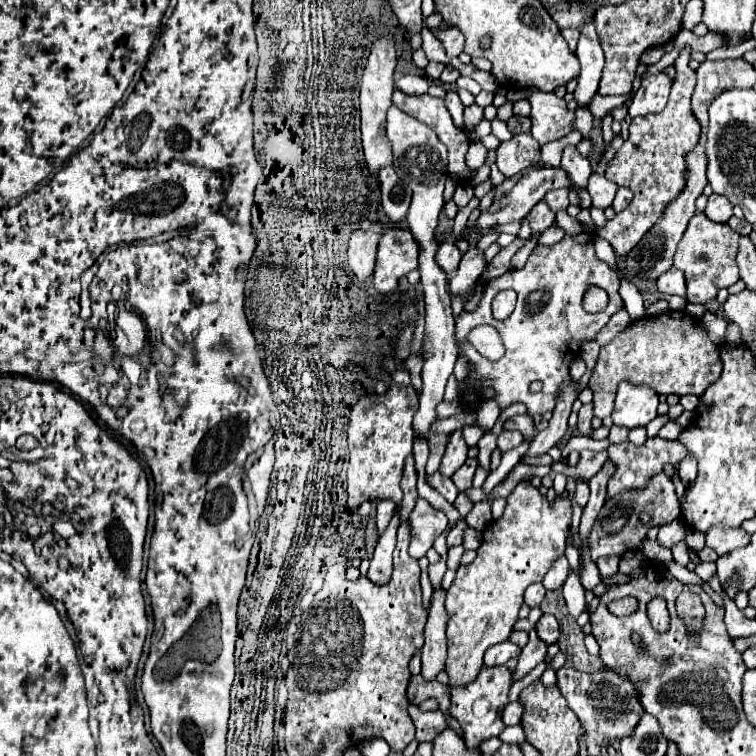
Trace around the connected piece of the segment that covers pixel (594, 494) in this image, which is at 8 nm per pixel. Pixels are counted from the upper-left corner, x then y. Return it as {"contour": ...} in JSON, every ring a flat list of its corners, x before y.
{"contour":[[606,460,604,466,600,468,600,472,588,480,590,500,582,512,582,522,580,522,580,538,582,538,584,546,588,546,588,532,592,528,592,520,596,520,596,512,600,512,600,508,604,506,606,486,608,486,608,480,610,480,614,470,616,468,612,466,612,460]]}

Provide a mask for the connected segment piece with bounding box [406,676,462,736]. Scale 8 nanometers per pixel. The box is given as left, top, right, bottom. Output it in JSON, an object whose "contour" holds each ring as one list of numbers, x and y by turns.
{"contour":[[412,676,410,678,410,684,408,684,408,702,410,704,420,704,424,702,426,698,436,698,438,704,440,704,440,710,444,712,450,728,454,728,460,736,462,736,462,728,460,724,456,722,456,718,452,718,448,714,448,706,450,706,450,694,448,694,448,686,446,684,440,684,436,680,432,682,426,682,422,676]]}

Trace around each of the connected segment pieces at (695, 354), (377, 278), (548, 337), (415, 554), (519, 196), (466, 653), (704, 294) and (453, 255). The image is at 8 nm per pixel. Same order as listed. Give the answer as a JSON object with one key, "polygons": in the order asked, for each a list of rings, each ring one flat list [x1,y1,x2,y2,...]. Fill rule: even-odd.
{"polygons":[[[664,312,646,316,646,320,632,322,610,344,600,348,596,366,590,376,588,388,594,392,594,416,606,418,612,414,616,384,620,380,632,384,646,384,656,394,694,394,702,396,704,390,718,380,722,372,720,348,712,344,702,322,688,312]],[[386,228,378,242,378,258,374,268,374,286,382,294,390,294,398,286,398,278,418,268,420,246,410,230]],[[582,232,578,236,564,236,560,242,550,246,536,246,522,270,508,270,504,276,488,282,478,310,462,312,456,320,456,338,462,342,460,348,464,356,474,366,470,378,484,380,482,386,476,388,476,394,466,396,464,402,468,406,478,406,484,400,482,388,492,386,498,392,494,400,500,404,500,408,506,408,514,402,524,402,530,414,544,414,552,410,556,404,556,392,560,384,570,376,568,368,570,362,578,356,580,344,584,340,594,340,610,316,624,306,618,296,618,286,618,274,606,262,596,258,594,234,588,232],[592,286,606,290,608,294,608,306,596,314,590,314,582,308,582,298],[502,290,514,290,518,294,518,302,514,312,506,320,498,322,492,318,490,304],[480,324,494,326,502,338,506,354,496,362,480,356,468,342,470,330],[534,380,540,380,544,384,540,392,530,392,530,384]],[[418,500,408,522,412,524,412,558,422,558,434,544,434,540,446,530,448,518,442,510,432,508,426,500]],[[534,168,520,176,510,192,506,192,500,200,494,200,492,206,480,214,476,220,476,234,480,236,484,230,490,230,498,224,522,220,534,204,538,204,548,190,570,188,570,178,562,168]],[[520,480,506,502,504,514,486,526,482,546,478,548,474,562,458,568,456,582,446,592,446,610,450,614,446,630,446,672,452,686,464,686,476,680,484,666,484,652,510,638,512,624,524,604,524,590,532,582,542,582,544,574,566,548,566,536,572,520,568,500,556,498,556,504,550,506,546,496,542,496,530,480]],[[696,212,678,242,678,250,674,254,674,266,684,272,686,286,688,286,688,302,710,302,716,298,720,288,728,288,738,282,738,266,736,266,736,252,738,252,740,234,734,232,728,224,716,224,706,218,706,214]],[[442,242,438,246,436,252,436,264,440,264,440,268,446,272,446,276,450,278,452,272,456,272,456,264,460,262,460,250,456,248,454,242]]]}

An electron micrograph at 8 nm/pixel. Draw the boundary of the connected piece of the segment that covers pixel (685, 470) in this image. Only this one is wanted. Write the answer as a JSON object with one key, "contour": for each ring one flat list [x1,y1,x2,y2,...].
{"contour":[[688,454,680,463,680,480,686,487,690,487,694,484,697,471,697,461,695,457]]}

